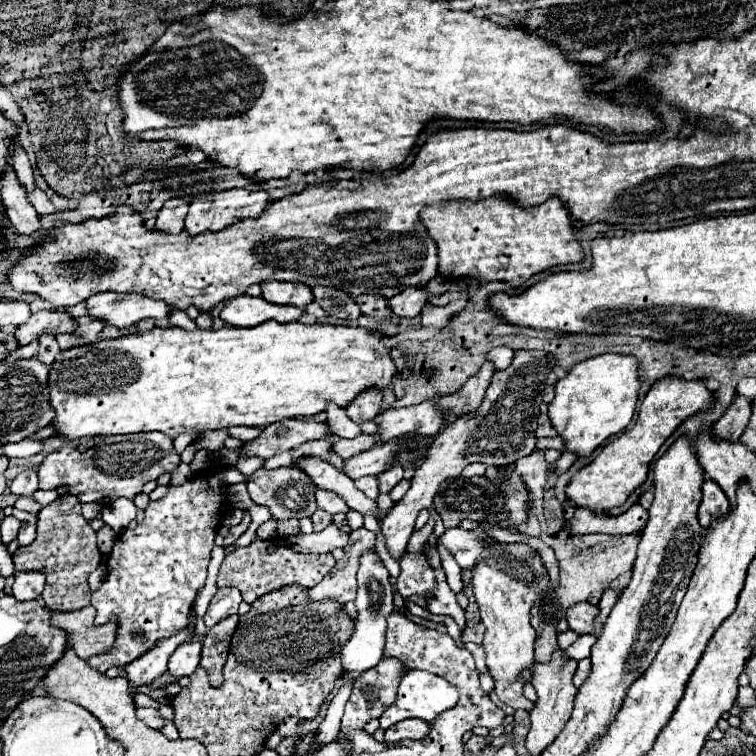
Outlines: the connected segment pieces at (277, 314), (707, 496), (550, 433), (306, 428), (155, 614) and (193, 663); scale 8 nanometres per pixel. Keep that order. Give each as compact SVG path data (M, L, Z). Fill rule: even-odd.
M240 295L226 303L220 317L224 323L234 327L254 327L268 319L276 319L278 323L294 323L302 317L302 309L292 305L276 305L268 303L264 297Z
M706 479L702 485L702 501L698 507L698 519L702 529L708 529L712 517L718 513L726 513L730 509L730 501L726 497L726 493L720 489L720 485L716 485L712 479Z
M544 403L540 407L540 417L538 417L538 429L536 429L536 437L556 437L556 429L552 429L552 423L548 421L548 405Z
M288 419L268 425L254 441L244 443L246 455L258 455L262 459L270 459L276 453L294 449L306 441L322 439L330 435L328 421L304 421L304 419Z
M212 465L200 477L192 477L186 483L172 487L168 495L158 501L150 501L146 507L146 517L138 523L136 529L126 529L114 541L112 553L108 557L108 575L106 581L92 593L92 605L96 607L95 625L103 625L108 619L117 621L116 647L110 653L94 655L88 659L96 671L104 673L114 665L126 665L146 653L158 639L172 635L176 629L184 629L184 621L188 621L188 613L194 605L196 593L206 583L206 569L210 563L210 551L214 547L216 525L222 521L224 507L230 507L228 485L222 481L222 467Z
M194 639L188 641L186 645L180 645L170 661L168 661L168 671L172 677L182 677L182 675L192 675L194 669L198 667L200 661L200 649L202 649L202 641Z

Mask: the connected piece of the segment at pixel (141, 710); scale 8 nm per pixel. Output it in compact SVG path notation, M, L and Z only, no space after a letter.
M138 707L138 709L136 709L136 717L142 719L142 721L144 721L148 727L152 727L152 729L162 729L164 719L160 717L158 709L154 709L154 707Z

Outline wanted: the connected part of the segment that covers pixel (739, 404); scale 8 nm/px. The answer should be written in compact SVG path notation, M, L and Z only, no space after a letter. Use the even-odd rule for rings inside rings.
M734 397L732 405L724 411L724 415L714 423L714 435L720 439L736 441L744 433L752 413L752 403L746 397Z

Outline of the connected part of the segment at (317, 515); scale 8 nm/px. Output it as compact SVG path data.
M316 509L312 515L312 523L314 523L314 531L322 531L332 523L332 515L326 513L324 509Z

